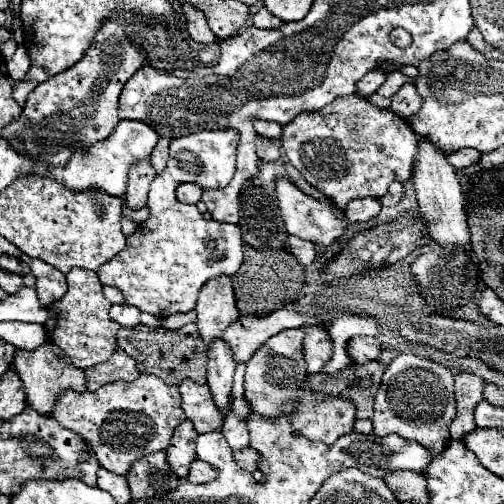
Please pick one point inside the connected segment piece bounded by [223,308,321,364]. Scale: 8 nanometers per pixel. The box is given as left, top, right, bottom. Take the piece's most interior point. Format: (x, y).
(246, 335)

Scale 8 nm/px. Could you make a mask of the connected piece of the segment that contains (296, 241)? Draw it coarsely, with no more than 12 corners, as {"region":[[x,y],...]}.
{"region":[[289,238],[289,248],[301,266],[313,264],[317,256],[311,242]]}

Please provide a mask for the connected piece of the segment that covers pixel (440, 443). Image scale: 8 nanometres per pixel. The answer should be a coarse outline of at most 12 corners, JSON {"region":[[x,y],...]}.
{"region":[[399,354],[375,396],[377,436],[439,454],[455,416],[453,374]]}

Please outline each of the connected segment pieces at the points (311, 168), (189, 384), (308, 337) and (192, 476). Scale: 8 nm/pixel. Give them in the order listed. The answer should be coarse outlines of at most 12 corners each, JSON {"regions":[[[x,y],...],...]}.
{"regions":[[[351,94],[283,126],[311,186],[345,208],[413,176],[419,138]],[[179,384],[181,408],[199,434],[219,432],[223,416],[207,384]],[[325,326],[305,330],[307,372],[321,372],[333,356]],[[193,460],[189,482],[207,484],[217,478],[217,468]]]}

